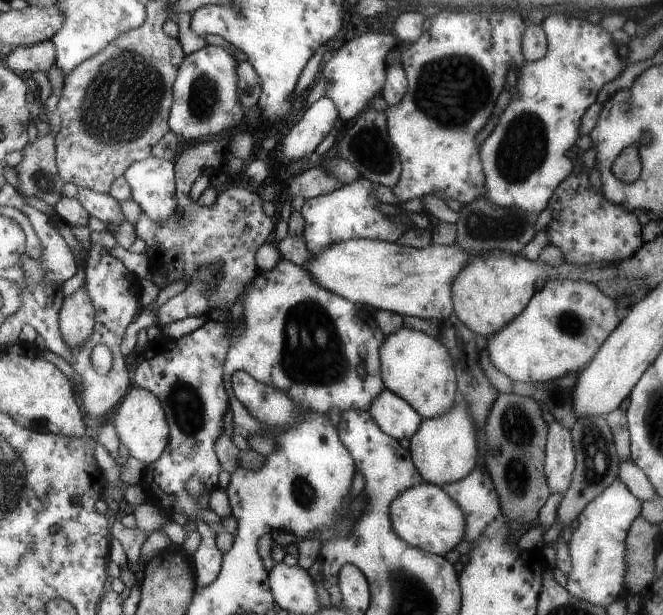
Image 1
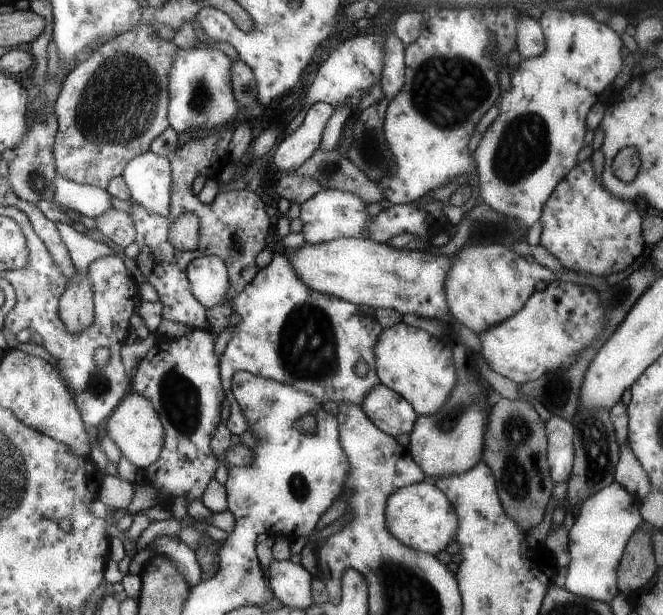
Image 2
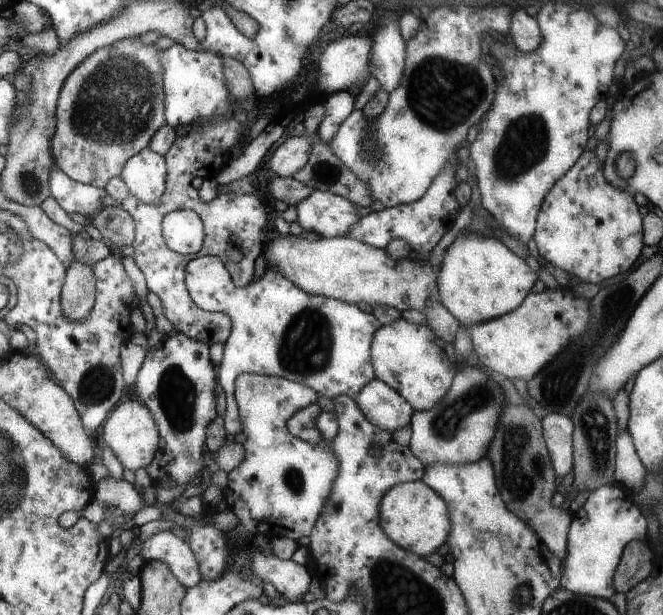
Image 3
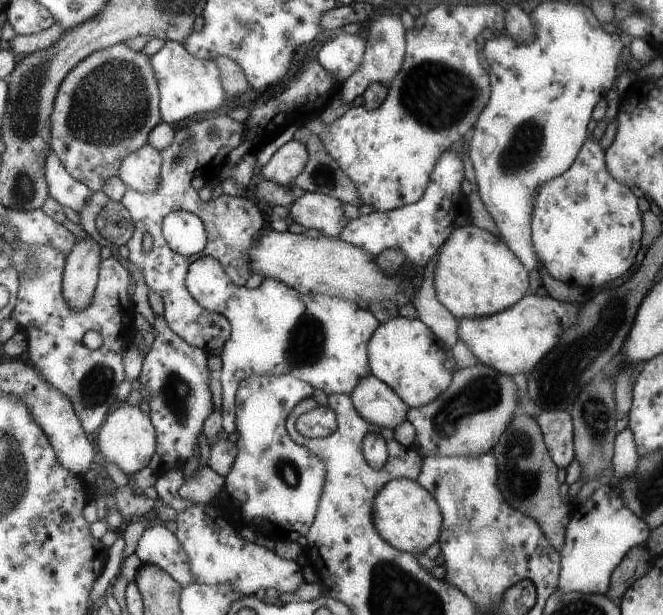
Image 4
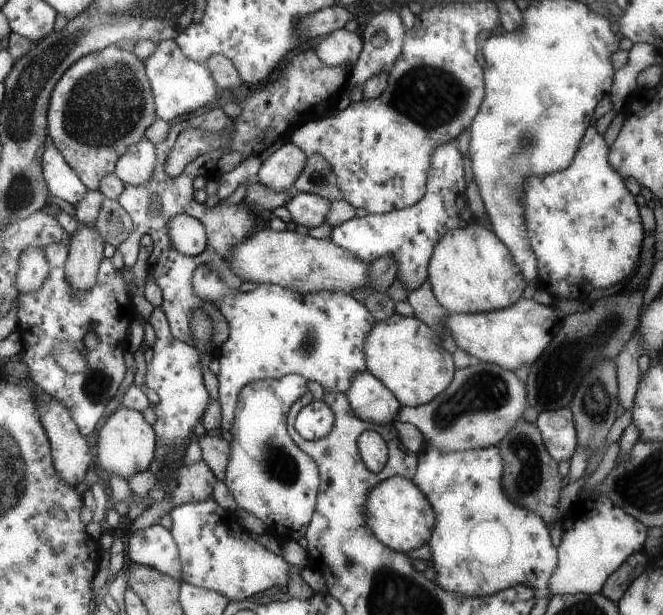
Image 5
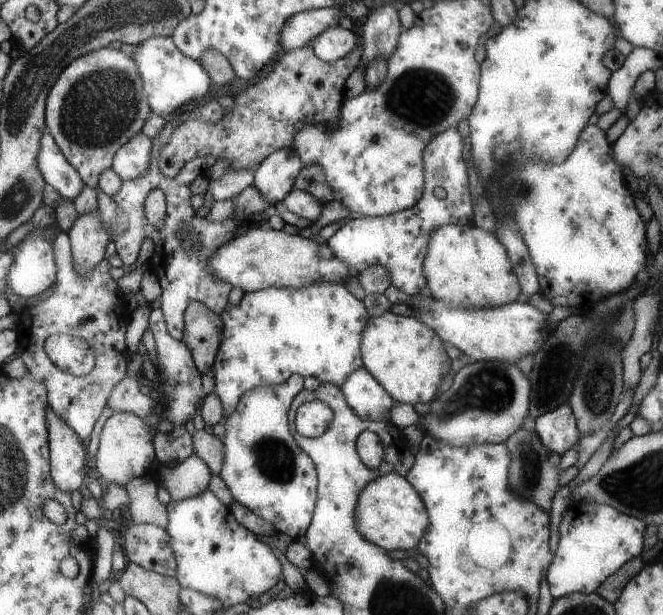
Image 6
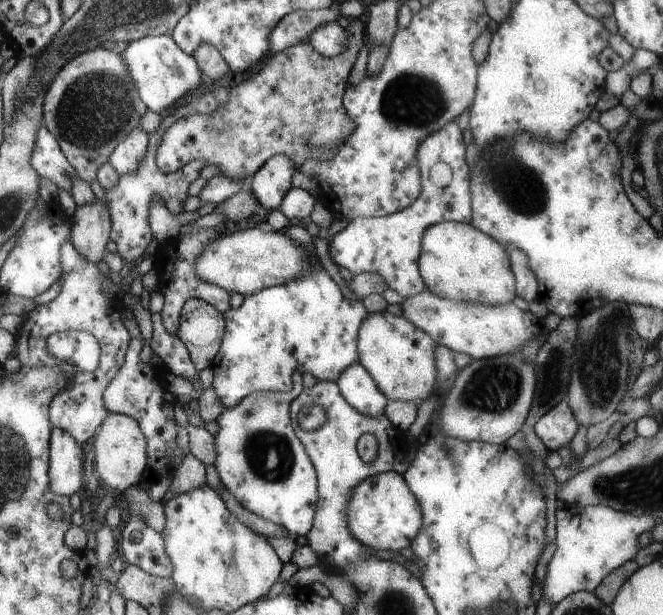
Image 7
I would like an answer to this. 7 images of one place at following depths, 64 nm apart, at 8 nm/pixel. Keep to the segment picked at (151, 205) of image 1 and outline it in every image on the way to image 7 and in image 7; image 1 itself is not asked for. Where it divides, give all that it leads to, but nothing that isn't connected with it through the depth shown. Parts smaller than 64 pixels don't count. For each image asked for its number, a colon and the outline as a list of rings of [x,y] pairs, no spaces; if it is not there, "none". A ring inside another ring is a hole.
2: [[[155,152],[137,156],[125,168],[131,200],[149,208],[155,216],[169,216],[173,202],[173,164]]]
3: [[[145,148],[141,154],[135,154],[125,162],[123,180],[131,194],[137,194],[143,202],[159,202],[167,190],[167,158]]]
4: [[[145,144],[141,150],[133,152],[125,162],[121,162],[119,178],[133,190],[143,194],[153,194],[161,184],[161,168],[163,168],[163,156],[161,152]]]
5: [[[143,140],[137,146],[131,146],[121,162],[117,162],[117,178],[121,178],[125,186],[147,186],[155,176],[157,162],[157,146]]]
6: [[[139,134],[133,138],[121,152],[117,152],[115,158],[115,172],[125,180],[125,182],[135,182],[141,180],[149,168],[151,168],[151,158],[153,158],[153,146],[155,140],[149,138],[147,134]]]
7: [[[137,128],[115,152],[111,164],[121,176],[131,176],[139,170],[141,162],[147,158],[151,148],[151,134],[143,128]]]

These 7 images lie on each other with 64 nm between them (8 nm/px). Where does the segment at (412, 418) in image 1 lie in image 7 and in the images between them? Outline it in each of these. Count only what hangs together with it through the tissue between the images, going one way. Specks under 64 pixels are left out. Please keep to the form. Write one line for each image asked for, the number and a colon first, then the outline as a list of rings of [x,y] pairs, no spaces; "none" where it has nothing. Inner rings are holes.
2: [[[383,384],[375,386],[365,396],[365,402],[361,404],[361,408],[365,410],[369,420],[381,432],[385,432],[393,438],[397,438],[399,434],[413,432],[417,412],[413,410],[413,406],[407,400],[403,400],[401,396],[397,396],[393,390],[389,390]]]
3: [[[373,378],[373,382],[369,382],[369,386],[361,390],[361,394],[357,394],[353,400],[365,414],[365,420],[369,420],[369,424],[379,430],[393,434],[395,430],[409,426],[409,418],[413,414],[411,406],[377,378]]]
4: [[[373,374],[361,378],[361,382],[357,382],[357,390],[353,390],[349,398],[353,400],[353,408],[357,408],[367,424],[395,430],[395,426],[407,420],[407,406],[393,390],[373,378]]]
5: [[[369,372],[357,374],[345,392],[349,398],[349,406],[353,414],[361,422],[371,424],[395,424],[395,412],[399,410],[399,402],[379,380],[375,380]]]
6: [[[365,368],[349,374],[341,390],[357,416],[371,422],[389,420],[389,412],[395,406],[395,400],[389,398],[385,388],[381,388],[381,384]]]
7: [[[355,362],[349,366],[341,378],[337,380],[337,386],[343,394],[343,398],[361,414],[375,418],[385,412],[385,406],[389,398],[377,388],[373,378],[367,374],[367,370]]]

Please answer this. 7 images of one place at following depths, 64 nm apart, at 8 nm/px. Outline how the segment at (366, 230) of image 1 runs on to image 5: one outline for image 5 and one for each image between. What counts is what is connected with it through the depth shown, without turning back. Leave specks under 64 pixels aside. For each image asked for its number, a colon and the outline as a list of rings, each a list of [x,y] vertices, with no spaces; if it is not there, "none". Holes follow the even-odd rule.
2: [[[323,190],[315,198],[307,200],[301,206],[301,216],[299,216],[301,222],[305,224],[303,228],[305,244],[317,246],[317,244],[325,244],[337,238],[363,238],[369,222],[373,220],[373,216],[365,212],[365,206],[367,202],[361,196],[343,192],[343,190]]]
3: [[[313,192],[297,204],[299,224],[317,238],[343,238],[347,228],[359,220],[355,204],[331,192]]]
4: [[[305,192],[303,198],[289,208],[293,222],[301,224],[305,230],[321,230],[325,236],[335,238],[339,228],[349,220],[341,212],[341,202],[325,194]]]
5: [[[301,192],[285,208],[291,212],[293,224],[299,224],[299,226],[305,226],[305,228],[313,230],[313,228],[319,228],[319,226],[327,224],[325,218],[331,210],[331,202],[327,202],[323,196]]]

